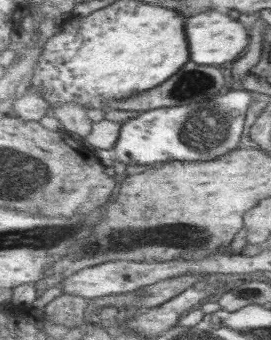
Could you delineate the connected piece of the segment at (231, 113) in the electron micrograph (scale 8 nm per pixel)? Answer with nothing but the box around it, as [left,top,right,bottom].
[114,88,253,165]

